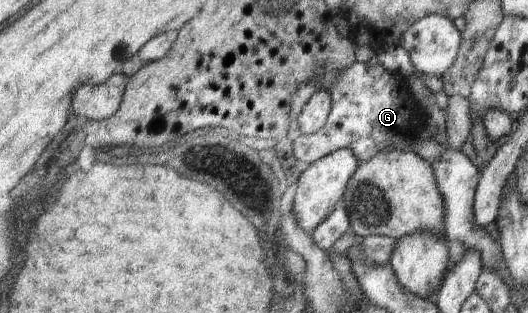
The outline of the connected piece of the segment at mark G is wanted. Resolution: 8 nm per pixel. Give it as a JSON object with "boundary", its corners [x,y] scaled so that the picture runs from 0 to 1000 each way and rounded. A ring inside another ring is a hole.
{"boundary":[[[674,195],[669,211],[646,227],[646,243],[629,268],[625,297],[631,319],[629,361],[617,403],[597,428],[555,444],[555,498],[581,534],[653,473],[665,473],[682,514],[691,518],[723,486],[771,486],[777,476],[775,447],[809,441],[824,450],[820,435],[826,409],[811,406],[803,390],[805,348],[786,326],[771,259],[759,236],[744,236],[718,204],[699,211]],[[778,371],[795,380],[790,403],[775,396]]]}

